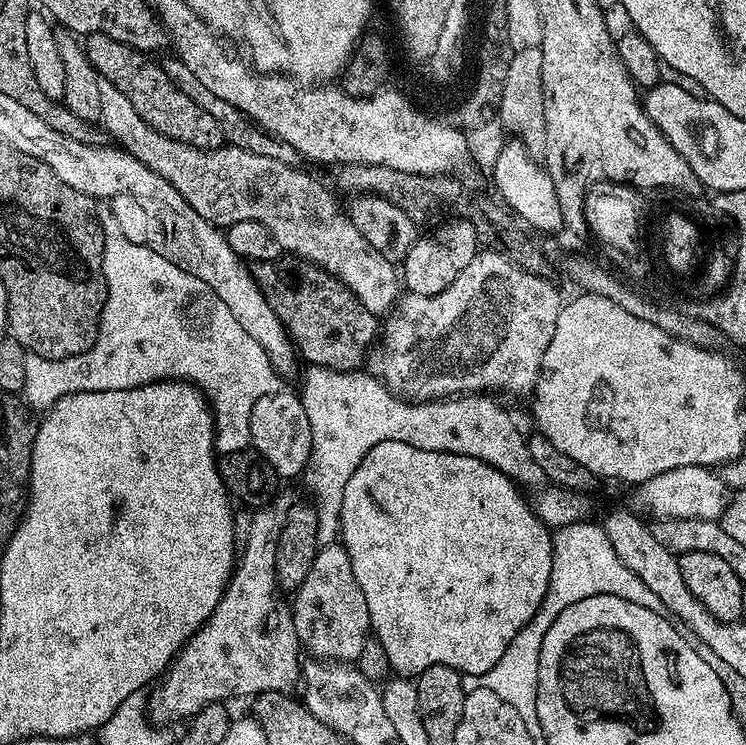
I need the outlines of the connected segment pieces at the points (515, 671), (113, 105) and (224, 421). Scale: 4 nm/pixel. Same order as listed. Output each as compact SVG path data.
M592 523L567 524L565 528L555 529L552 538L550 586L546 590L546 598L542 602L542 606L534 614L534 618L530 618L528 625L520 631L519 638L506 650L506 654L501 658L499 664L496 665L494 671L491 674L479 677L479 687L486 690L494 690L494 694L504 696L507 693L507 688L512 684L512 679L517 676L520 679L521 694L531 697L536 690L535 664L538 662L540 651L542 650L542 638L546 638L546 630L550 630L550 622L554 622L554 618L558 618L558 614L562 614L562 610L566 610L566 606L574 606L574 602L578 602L582 598L590 598L591 596L597 596L597 594L610 594L618 598L626 598L638 606L646 606L655 612L661 611L658 594L654 594L654 590L650 590L650 586L646 586L646 582L642 582L642 578L638 578L638 574L634 574L630 570L630 566L626 566L626 562L622 562L622 558L618 556L614 546L610 544L610 538L606 538L603 527L599 523Z
M101 79L100 92L102 114L99 123L103 131L111 139L113 136L116 139L113 141L120 148L138 158L142 166L166 178L166 182L170 182L170 186L174 186L174 190L178 190L178 194L182 194L182 198L186 198L186 202L190 202L190 206L194 206L194 210L198 210L202 218L217 226L247 220L262 222L271 230L274 238L278 238L280 247L285 253L293 252L293 257L309 260L311 264L316 264L322 270L334 274L334 278L342 281L362 302L362 306L366 306L366 310L373 312L377 318L395 309L402 295L402 276L397 265L391 260L382 258L382 254L378 254L378 250L374 250L374 246L370 246L370 242L366 242L366 238L358 234L358 226L354 226L354 222L341 205L340 208L336 205L331 190L326 185L319 184L310 173L303 172L303 167L283 164L274 158L250 154L246 150L231 146L221 146L211 152L186 146L186 142L166 138L166 134L154 130L154 126L147 124L138 114L138 110L130 106L130 98L126 98L126 94L122 94L122 90L118 90L118 86L114 86L109 80Z
M114 222L104 224L102 270L106 274L108 297L100 315L98 338L94 342L94 346L90 346L90 350L82 353L80 370L78 370L78 362L66 362L66 370L76 370L74 374L82 374L82 362L86 362L84 368L88 370L88 366L90 366L90 374L94 374L90 384L82 384L82 386L88 386L88 392L130 392L139 390L147 384L158 384L161 382L187 382L194 384L199 391L204 393L207 403L214 413L215 451L226 456L249 451L252 443L250 438L250 414L254 411L254 404L258 402L258 398L262 398L266 394L274 394L281 391L282 388L282 384L280 384L280 380L282 380L281 373L277 372L272 365L266 350L262 346L258 346L258 342L254 342L254 338L250 338L250 334L246 334L246 330L242 330L242 322L237 322L234 314L230 314L230 310L226 307L226 302L222 302L222 298L218 298L218 294L214 294L214 290L210 290L210 286L206 286L206 282L194 278L194 274L186 274L186 270L182 270L178 266L174 266L174 262L162 258L162 254L158 254L138 242L130 242L130 238L126 238L126 234L122 234L122 230Z

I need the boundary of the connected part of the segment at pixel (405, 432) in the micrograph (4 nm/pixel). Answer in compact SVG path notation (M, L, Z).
M309 364L303 369L304 385L298 388L298 395L302 406L306 410L306 418L310 418L310 436L312 438L312 453L308 459L308 467L302 473L302 480L308 483L312 491L311 499L318 514L316 533L321 545L337 543L340 535L340 511L342 510L342 496L346 494L346 482L350 482L350 474L359 465L352 456L365 456L378 446L378 442L397 440L406 442L418 450L427 452L449 452L462 454L470 458L478 458L494 470L511 476L517 485L545 483L542 469L534 463L528 449L525 433L520 433L518 425L512 421L512 416L500 404L491 400L488 394L465 394L455 398L428 400L425 404L417 404L411 400L401 400L375 375L367 376L364 370L343 372L326 366Z

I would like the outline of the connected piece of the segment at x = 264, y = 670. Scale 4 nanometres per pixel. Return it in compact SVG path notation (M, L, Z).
M283 492L273 496L267 504L257 507L252 512L247 551L244 551L235 563L220 605L212 611L209 620L180 649L170 667L163 673L162 679L151 689L147 697L147 717L153 725L168 726L164 724L176 724L179 720L187 722L207 704L227 701L227 696L250 695L251 697L252 680L264 680L262 688L265 692L288 692L295 684L297 687L301 683L302 645L294 630L289 601L287 599L284 601L280 597L282 589L276 583L278 542L282 538L282 526L286 526L286 514L294 503L294 497L288 492Z

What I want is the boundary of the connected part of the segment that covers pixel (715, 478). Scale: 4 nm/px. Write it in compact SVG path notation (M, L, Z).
M682 466L678 470L666 470L666 474L650 478L633 492L636 493L632 496L631 507L637 513L645 517L652 516L656 520L698 518L719 521L730 499L730 490L725 486L719 471L702 466Z

